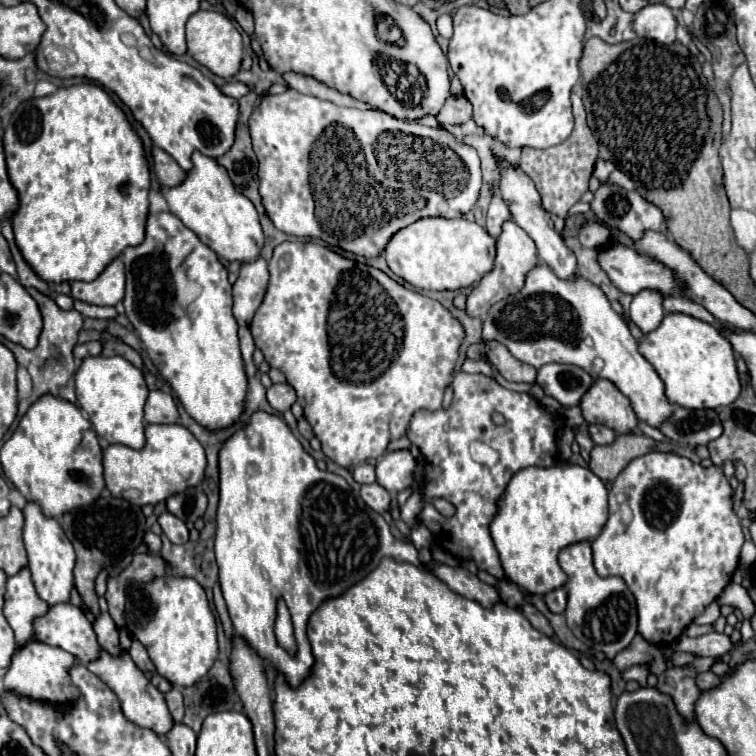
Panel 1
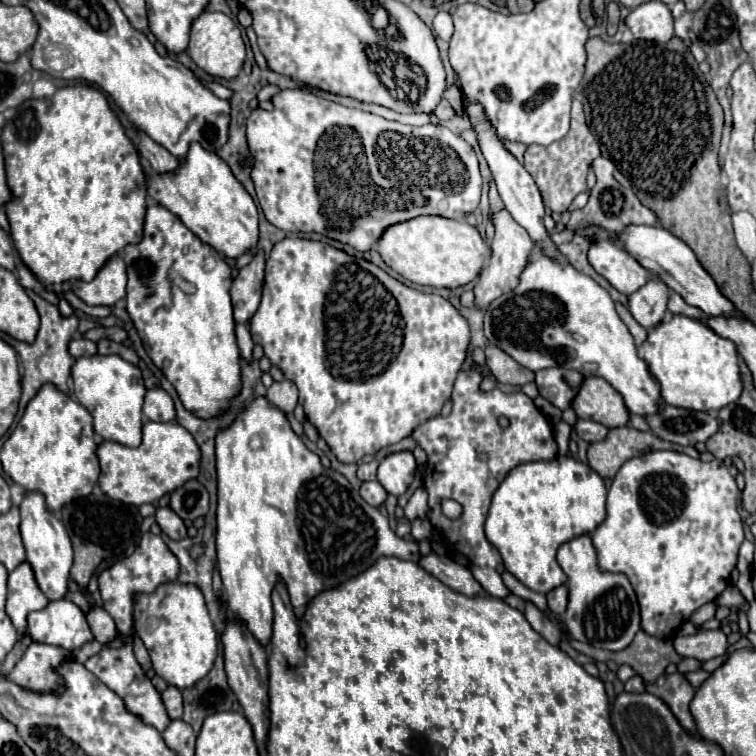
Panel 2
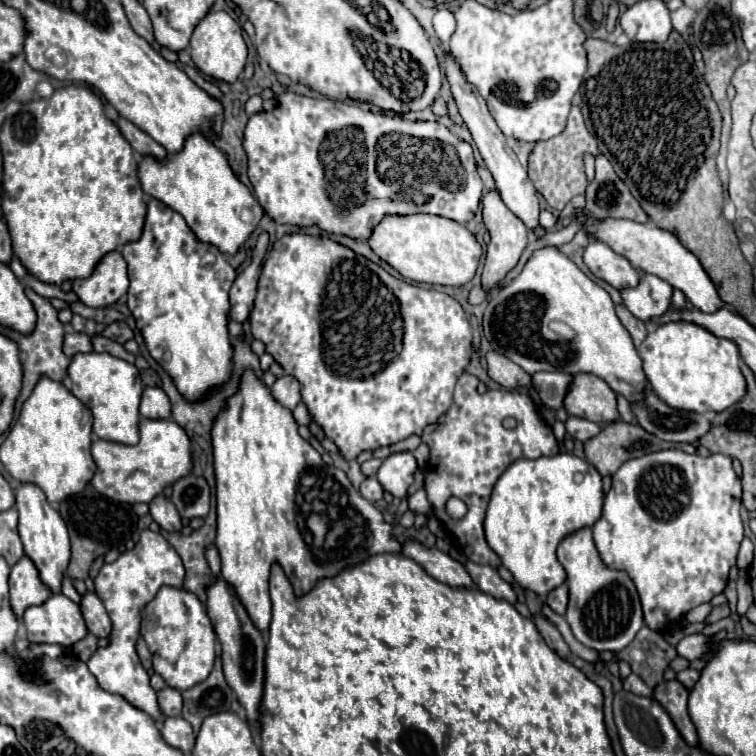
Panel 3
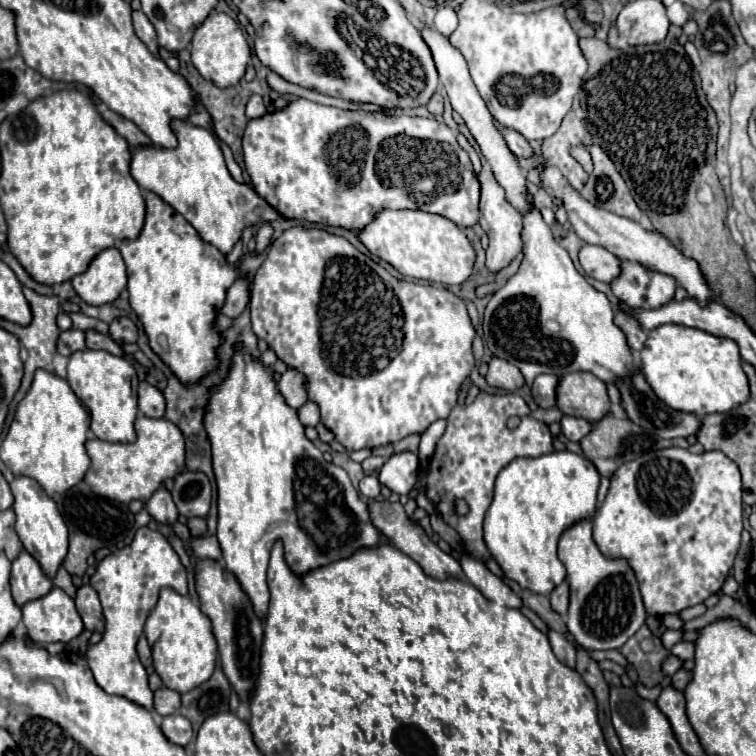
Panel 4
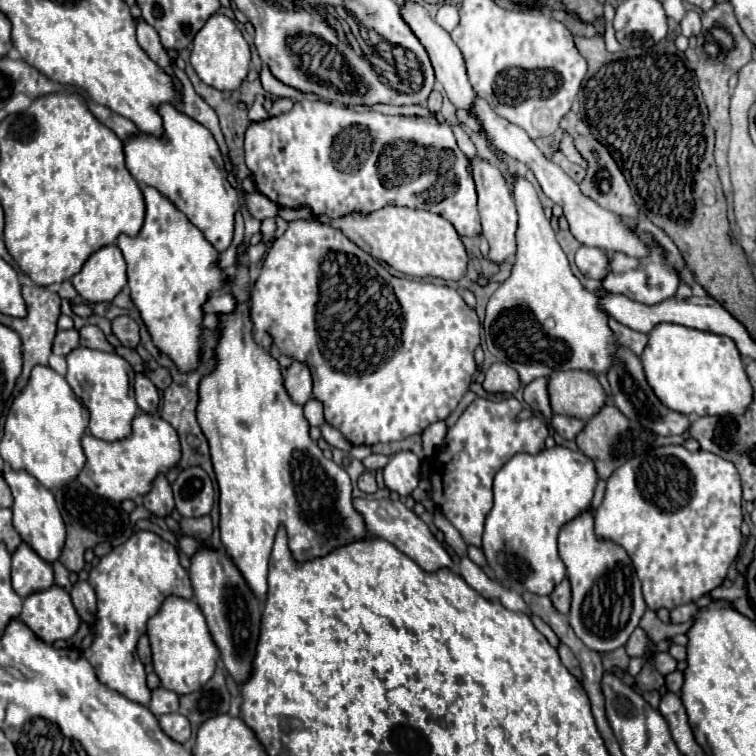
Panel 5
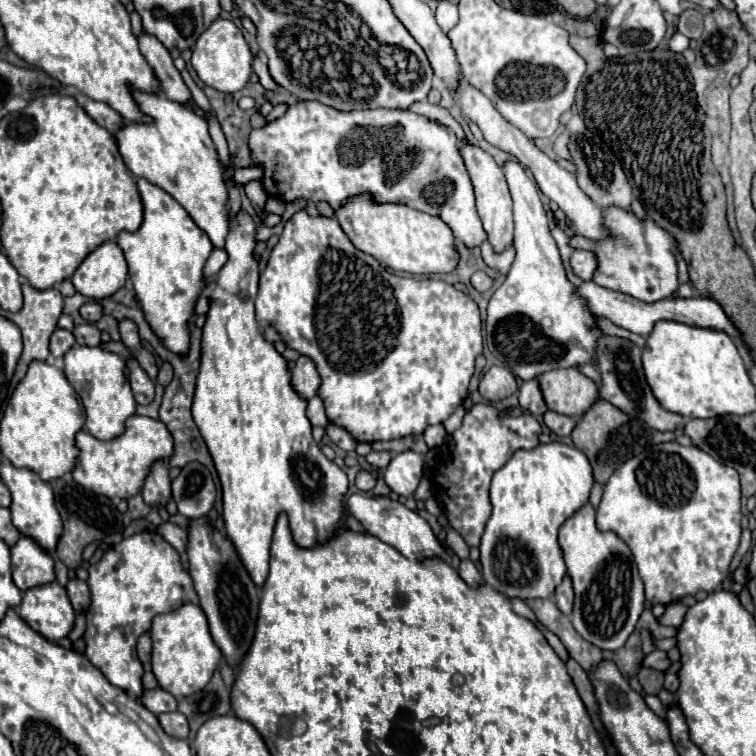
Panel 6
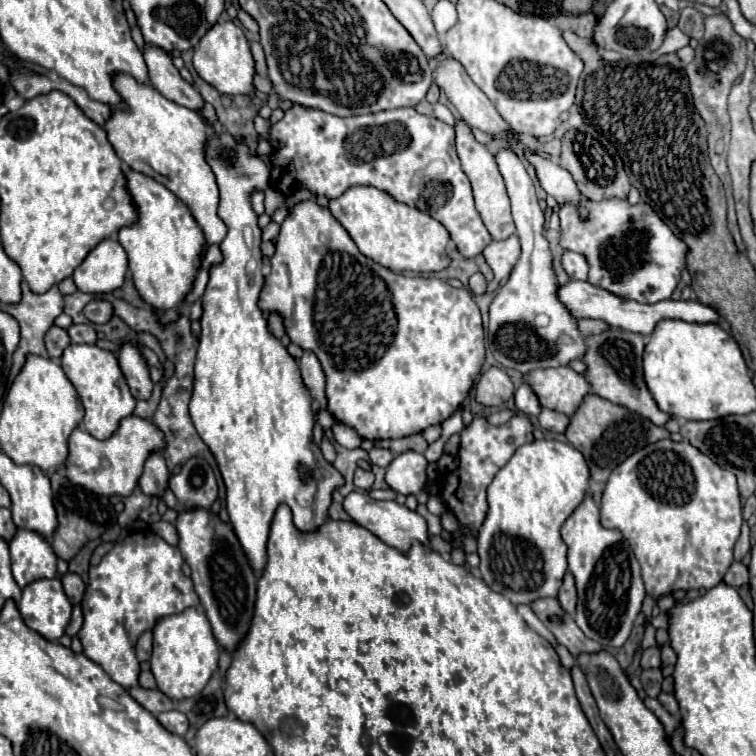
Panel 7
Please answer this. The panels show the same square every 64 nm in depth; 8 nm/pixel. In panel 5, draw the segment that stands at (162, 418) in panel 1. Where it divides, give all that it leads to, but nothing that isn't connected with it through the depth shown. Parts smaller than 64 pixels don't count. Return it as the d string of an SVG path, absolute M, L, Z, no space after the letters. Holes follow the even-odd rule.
M136 374L134 390L136 390L136 402L138 402L140 410L146 412L146 414L156 414L158 404L160 404L160 396L158 396L156 386L146 376Z

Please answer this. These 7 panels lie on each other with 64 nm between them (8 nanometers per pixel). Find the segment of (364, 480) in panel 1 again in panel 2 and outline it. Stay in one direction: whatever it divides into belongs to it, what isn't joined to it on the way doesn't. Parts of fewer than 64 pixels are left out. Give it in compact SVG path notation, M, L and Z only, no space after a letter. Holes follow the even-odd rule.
M372 460L368 464L360 464L358 466L358 478L362 482L370 482L370 480L376 480L376 468L378 468L378 462Z

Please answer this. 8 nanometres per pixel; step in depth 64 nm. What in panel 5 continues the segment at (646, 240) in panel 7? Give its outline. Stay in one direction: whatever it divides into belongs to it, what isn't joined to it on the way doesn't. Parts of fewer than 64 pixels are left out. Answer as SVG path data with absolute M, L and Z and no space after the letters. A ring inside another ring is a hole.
M654 250L648 258L642 258L642 260L636 260L624 254L612 254L610 274L602 280L602 284L612 294L624 294L634 302L644 302L648 306L654 306L656 302L662 302L676 294L680 278L676 270L670 264L666 264L666 260L660 256L660 250Z

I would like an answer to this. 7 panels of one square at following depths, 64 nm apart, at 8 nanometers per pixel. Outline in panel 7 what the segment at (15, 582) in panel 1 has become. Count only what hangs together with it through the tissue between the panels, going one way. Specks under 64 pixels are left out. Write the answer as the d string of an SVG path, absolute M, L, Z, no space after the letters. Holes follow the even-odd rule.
M20 528L10 542L12 574L20 588L40 578L56 576L56 554L50 544L36 532Z

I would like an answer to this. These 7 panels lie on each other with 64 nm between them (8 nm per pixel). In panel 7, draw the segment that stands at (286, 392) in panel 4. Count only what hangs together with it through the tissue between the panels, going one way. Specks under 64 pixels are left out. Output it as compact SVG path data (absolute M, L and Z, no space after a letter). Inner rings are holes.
M304 352L304 356L298 360L302 382L308 388L310 396L320 404L320 408L326 408L326 396L324 396L324 372L318 362L318 358L312 352Z

